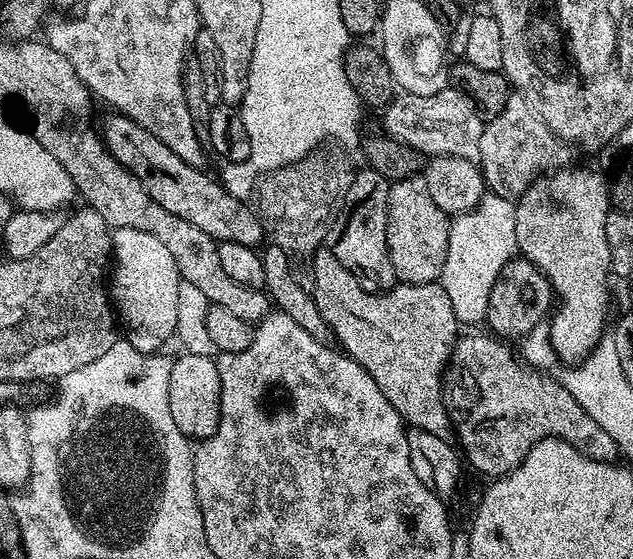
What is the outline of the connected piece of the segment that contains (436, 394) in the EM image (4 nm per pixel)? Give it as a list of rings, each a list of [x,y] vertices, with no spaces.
[[[322,246],[313,253],[312,264],[311,295],[315,306],[319,306],[323,322],[331,330],[332,339],[338,340],[336,343],[340,351],[359,362],[359,366],[363,366],[363,370],[367,370],[367,374],[375,378],[375,386],[383,390],[383,398],[387,398],[387,402],[395,406],[395,410],[409,428],[427,430],[436,436],[448,437],[451,425],[449,416],[445,413],[443,373],[449,362],[449,355],[453,353],[453,345],[459,339],[459,325],[455,318],[455,310],[451,310],[451,298],[447,298],[440,283],[398,283],[386,292],[365,292],[363,286],[359,286],[357,277],[339,263],[328,246]]]

